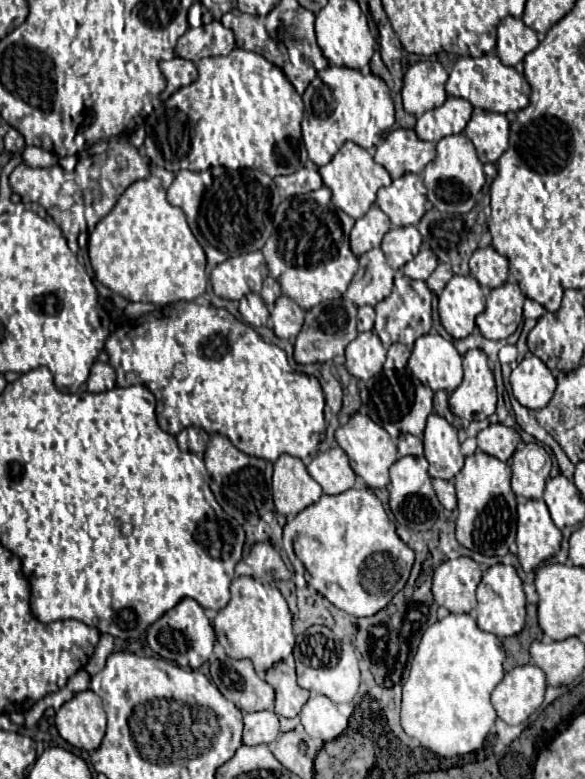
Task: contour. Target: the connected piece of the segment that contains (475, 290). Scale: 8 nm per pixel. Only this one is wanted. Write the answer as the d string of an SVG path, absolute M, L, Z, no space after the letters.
M454 275L438 295L438 313L444 329L454 339L468 337L476 323L474 319L486 309L486 291L472 275Z

